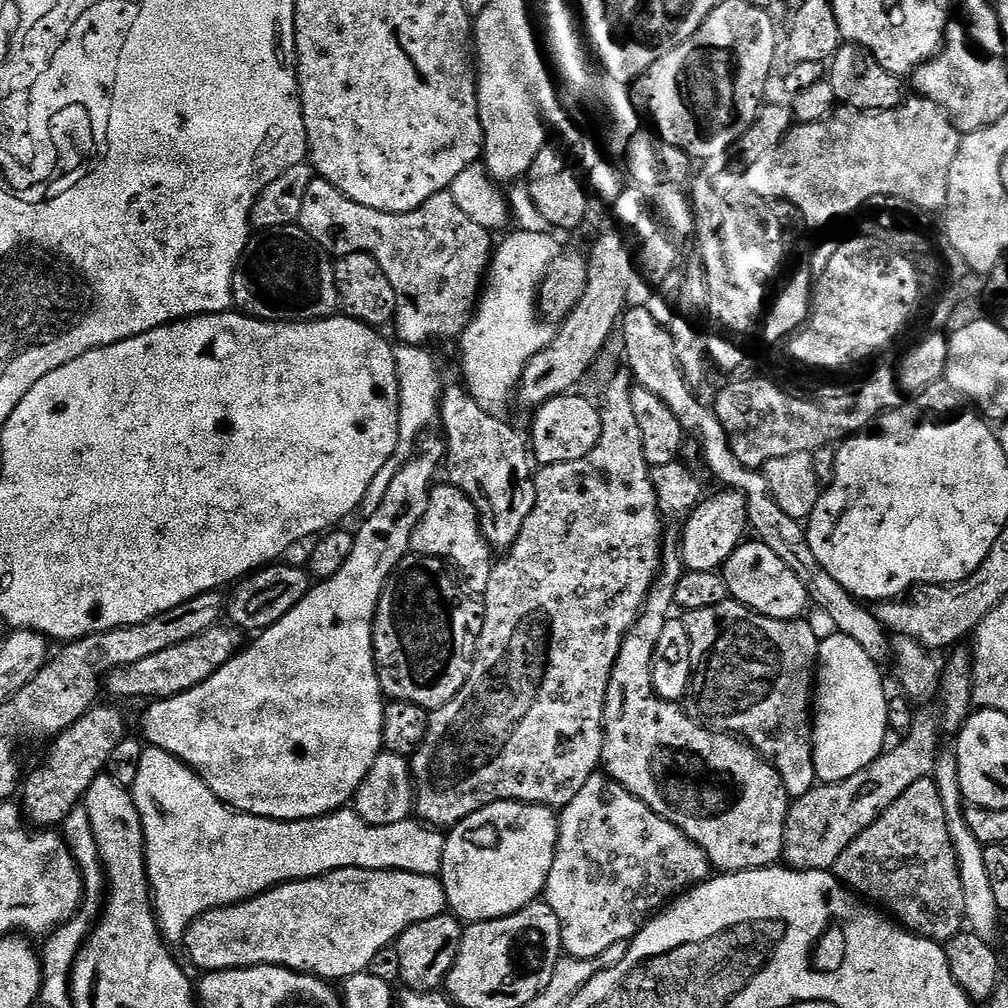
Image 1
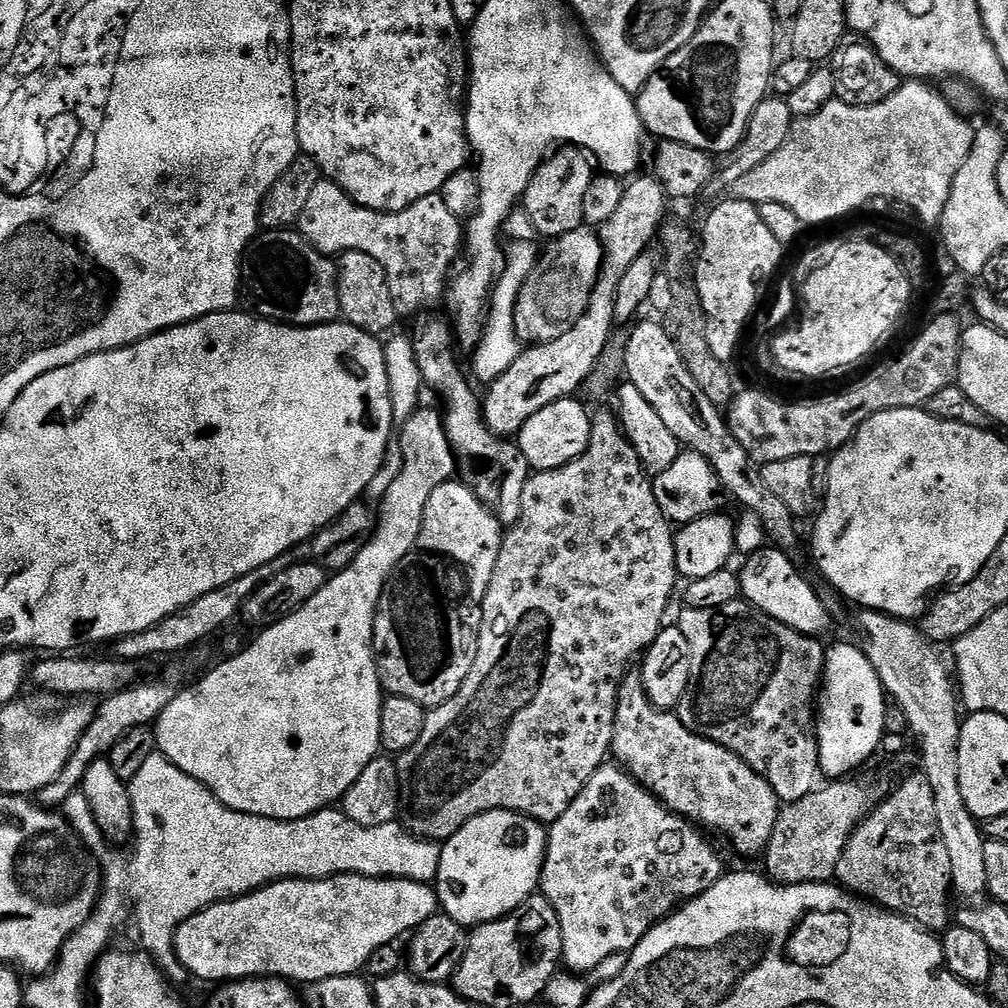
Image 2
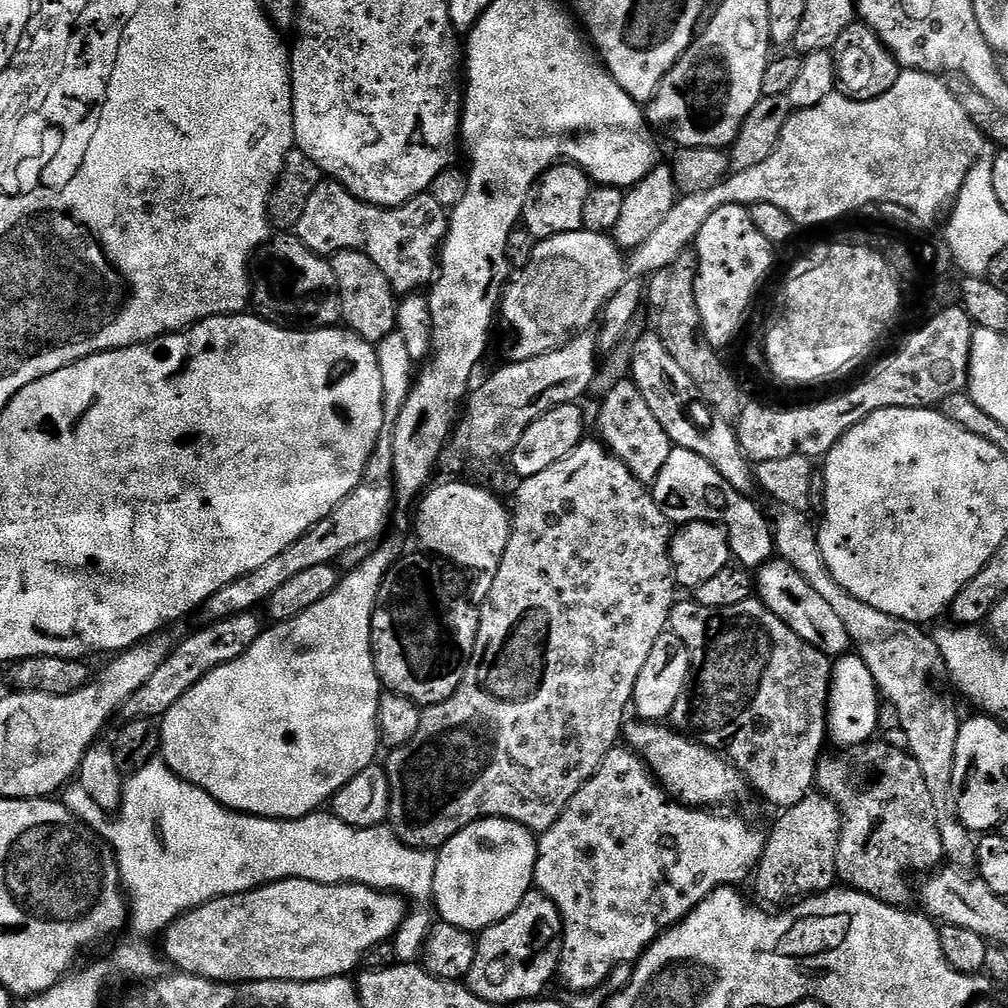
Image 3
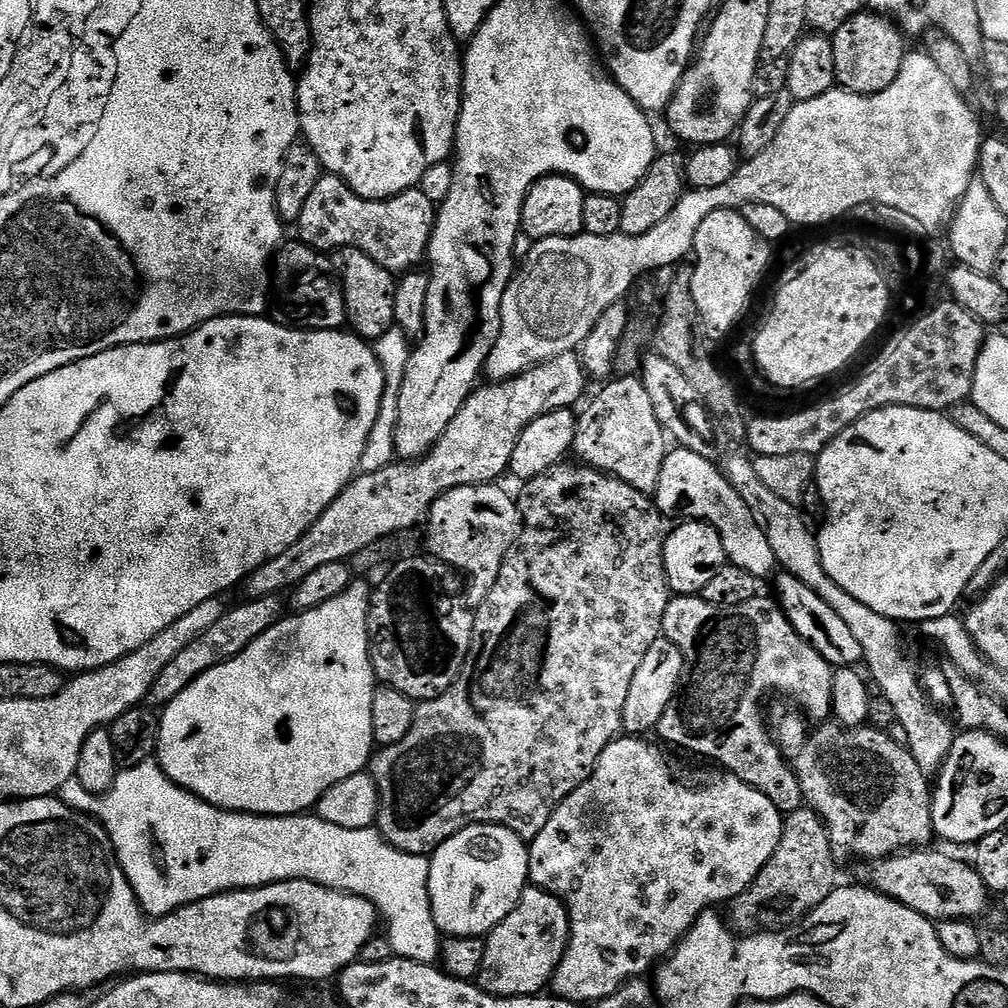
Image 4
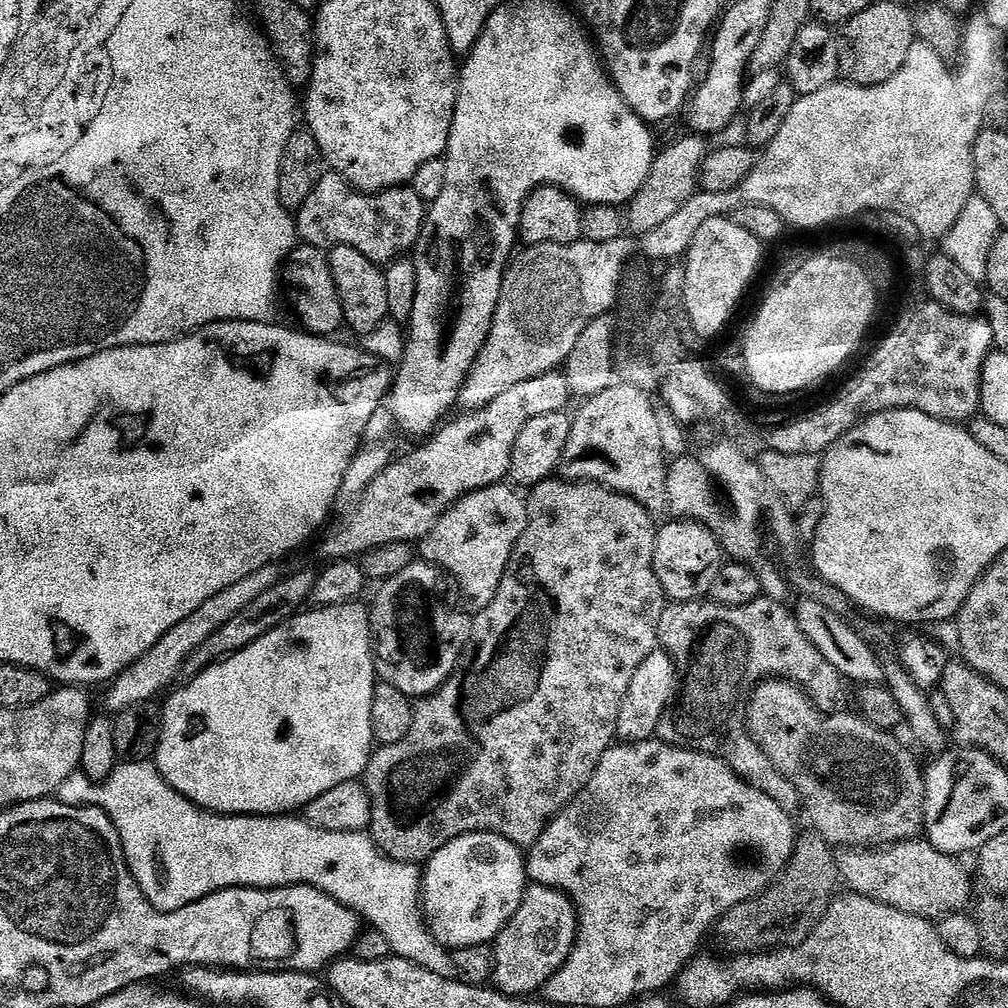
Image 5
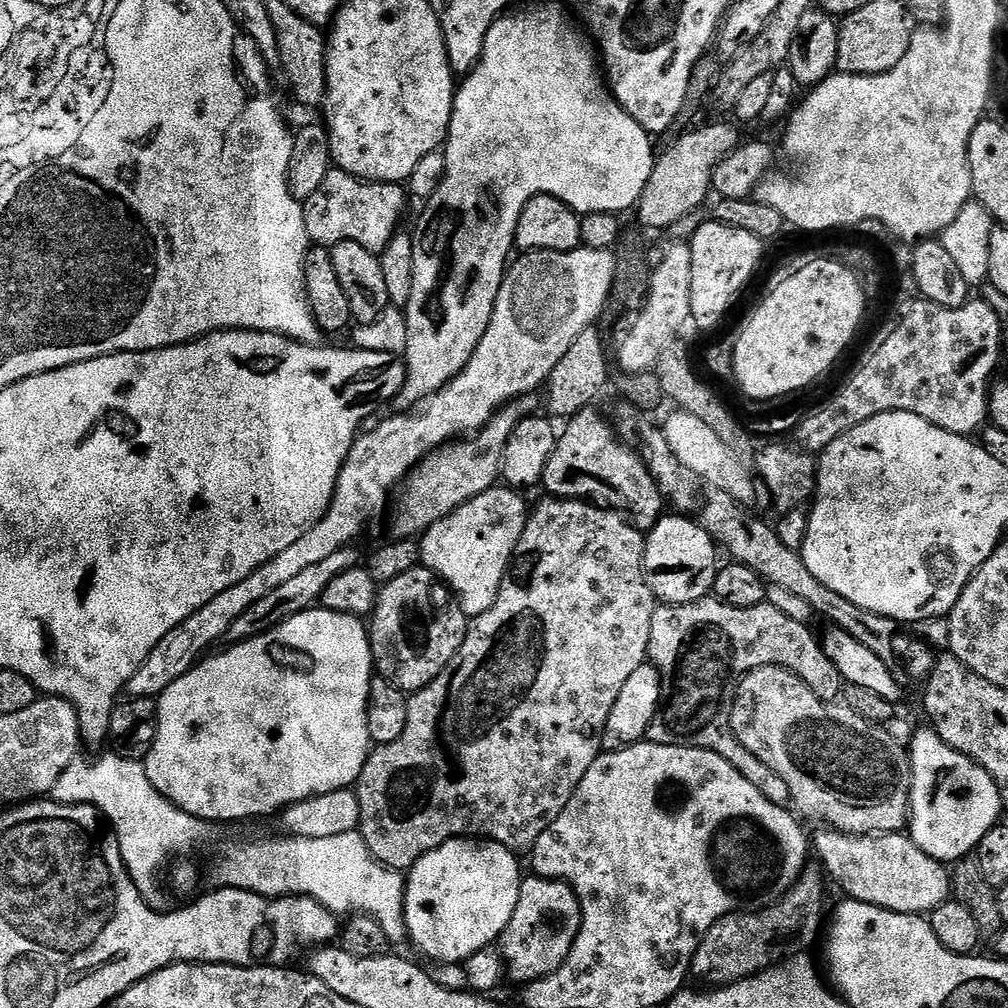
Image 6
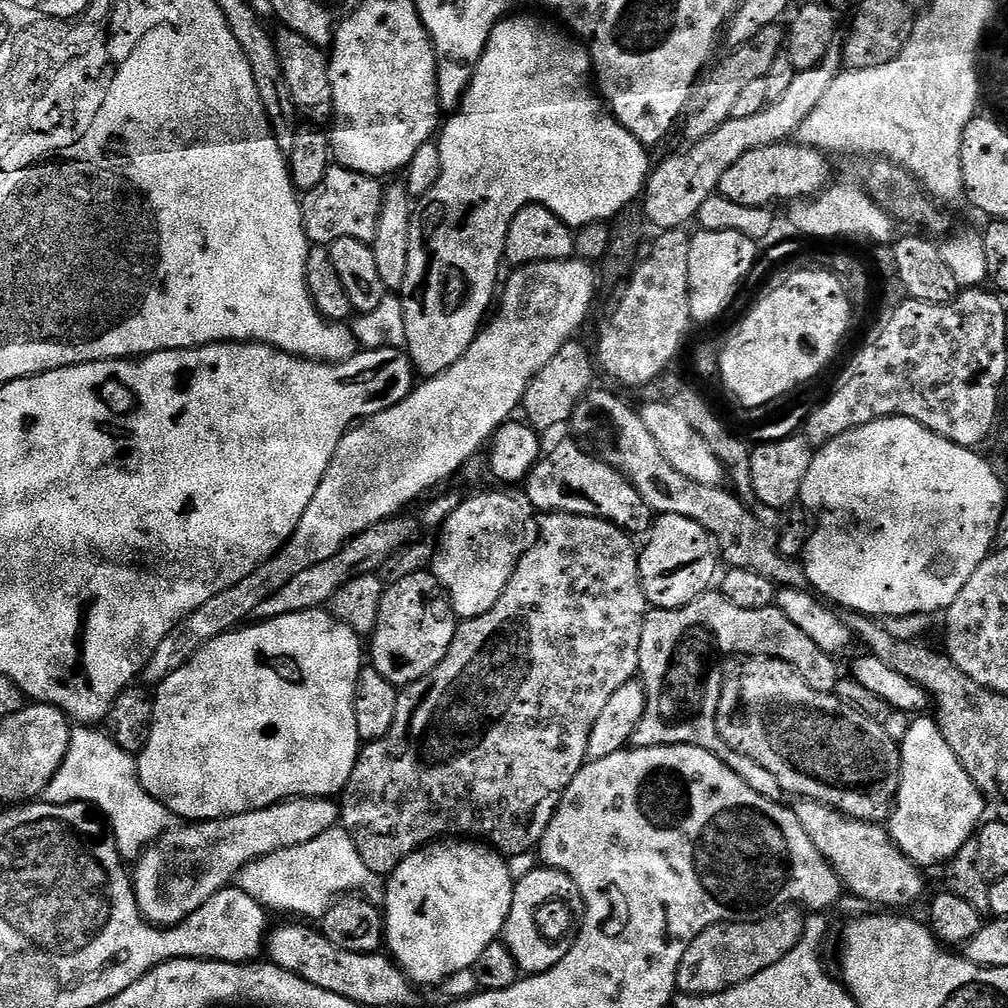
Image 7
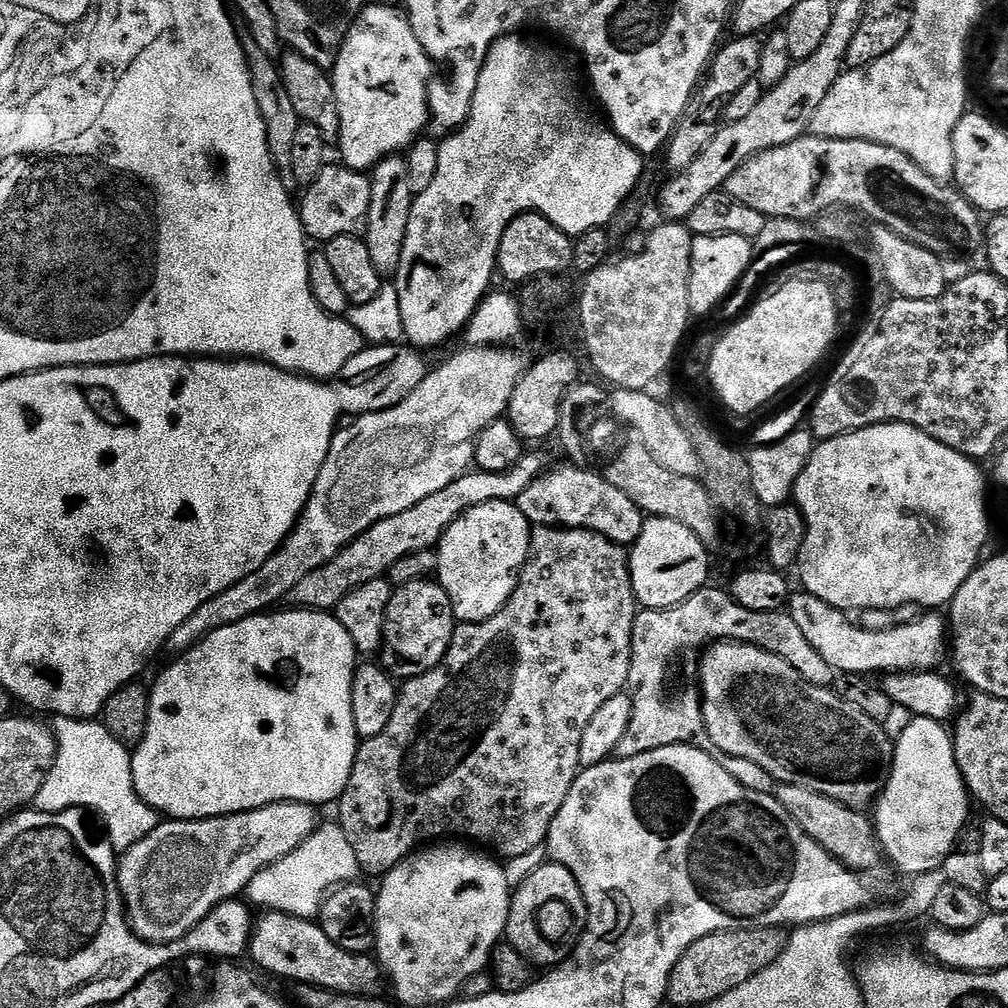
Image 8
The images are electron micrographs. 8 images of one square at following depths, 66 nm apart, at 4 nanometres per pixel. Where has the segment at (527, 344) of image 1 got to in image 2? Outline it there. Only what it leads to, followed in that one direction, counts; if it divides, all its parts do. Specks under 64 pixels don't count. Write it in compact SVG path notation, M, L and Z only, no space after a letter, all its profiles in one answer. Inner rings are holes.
M516 240L512 245L507 245L504 271L496 278L488 301L484 331L478 340L480 345L477 346L476 357L472 360L472 368L476 371L477 378L484 380L483 382L497 380L499 376L506 374L506 370L510 370L513 362L520 357L522 341L516 335L516 303L526 278L530 278L536 268L537 259L538 248L536 252L535 246L528 240Z

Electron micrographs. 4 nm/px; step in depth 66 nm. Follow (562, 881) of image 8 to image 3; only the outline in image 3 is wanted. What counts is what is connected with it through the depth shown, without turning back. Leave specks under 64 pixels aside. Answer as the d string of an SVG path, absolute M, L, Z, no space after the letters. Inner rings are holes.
M539 890L529 892L528 897L502 922L485 928L479 933L476 941L476 953L474 954L474 966L470 966L470 974L466 978L466 986L478 998L490 1002L494 1006L500 1004L516 1004L526 1000L537 999L540 992L552 976L557 975L560 966L560 942L564 934L564 923L560 921L560 911L554 906L554 902Z

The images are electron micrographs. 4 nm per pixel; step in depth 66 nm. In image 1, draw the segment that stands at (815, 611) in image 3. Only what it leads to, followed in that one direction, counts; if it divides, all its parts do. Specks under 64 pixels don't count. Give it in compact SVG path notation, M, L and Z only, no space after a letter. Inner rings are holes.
M755 538L740 544L730 554L730 558L724 563L722 569L726 578L728 595L731 599L746 606L751 612L762 614L766 618L778 618L779 620L799 620L805 615L804 611L810 608L808 591L802 586L802 578L770 550L760 540Z

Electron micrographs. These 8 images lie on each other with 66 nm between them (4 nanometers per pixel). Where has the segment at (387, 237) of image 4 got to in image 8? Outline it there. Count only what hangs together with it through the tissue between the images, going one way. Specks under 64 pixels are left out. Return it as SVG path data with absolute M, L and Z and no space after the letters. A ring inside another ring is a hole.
M335 163L321 168L315 180L305 187L308 189L305 190L304 197L298 200L304 235L313 241L316 239L320 240L319 242L327 242L343 236L360 236L368 226L371 179L365 173L345 168L343 163Z

